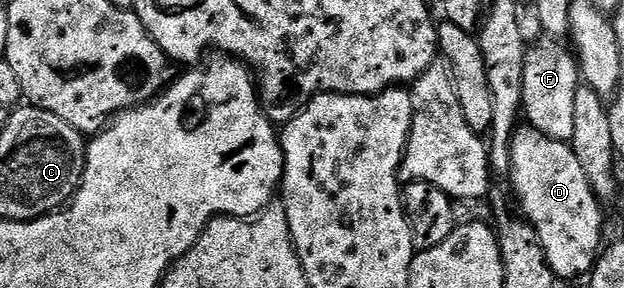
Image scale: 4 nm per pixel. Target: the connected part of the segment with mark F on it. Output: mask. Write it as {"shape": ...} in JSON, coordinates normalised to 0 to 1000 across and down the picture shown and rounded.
{"shape":[[[883,128],[870,132],[877,135],[865,149],[853,146],[845,167],[835,385],[849,438],[859,441],[880,479],[912,490],[918,476],[918,365],[931,309],[928,222],[923,194],[896,153],[901,146]]]}

